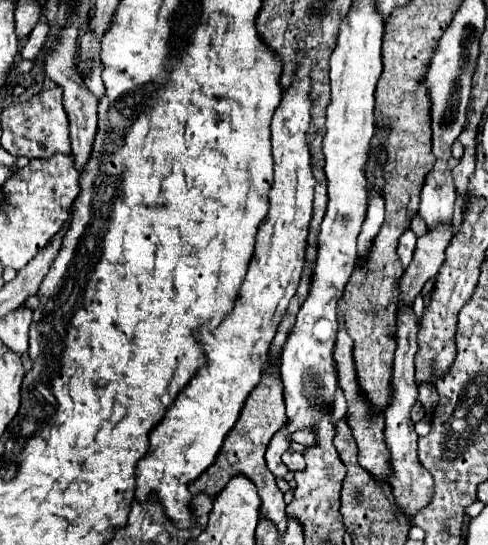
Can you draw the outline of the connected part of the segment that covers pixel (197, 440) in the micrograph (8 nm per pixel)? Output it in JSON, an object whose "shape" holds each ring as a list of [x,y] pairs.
{"shape":[[[300,59],[296,73],[292,77],[292,83],[282,95],[282,101],[274,113],[272,119],[272,157],[274,157],[274,181],[270,187],[270,209],[258,227],[256,235],[256,249],[248,265],[248,273],[244,277],[244,283],[238,291],[238,299],[234,303],[234,309],[226,315],[226,319],[212,331],[196,331],[196,339],[204,351],[206,365],[200,367],[190,379],[190,383],[178,393],[176,401],[168,407],[168,413],[164,419],[152,429],[148,435],[150,447],[146,455],[136,465],[136,491],[134,499],[144,501],[150,497],[150,493],[156,495],[156,499],[164,505],[166,517],[178,527],[178,529],[192,529],[196,527],[196,521],[190,511],[192,495],[188,491],[188,483],[198,479],[216,459],[224,437],[234,427],[244,401],[252,393],[252,389],[260,383],[264,365],[268,361],[270,343],[276,335],[276,329],[288,309],[290,299],[296,295],[298,283],[302,279],[304,263],[306,263],[306,247],[308,247],[308,227],[312,219],[312,197],[314,197],[314,175],[310,169],[310,149],[306,141],[308,125],[310,125],[310,63],[308,59]]]}

